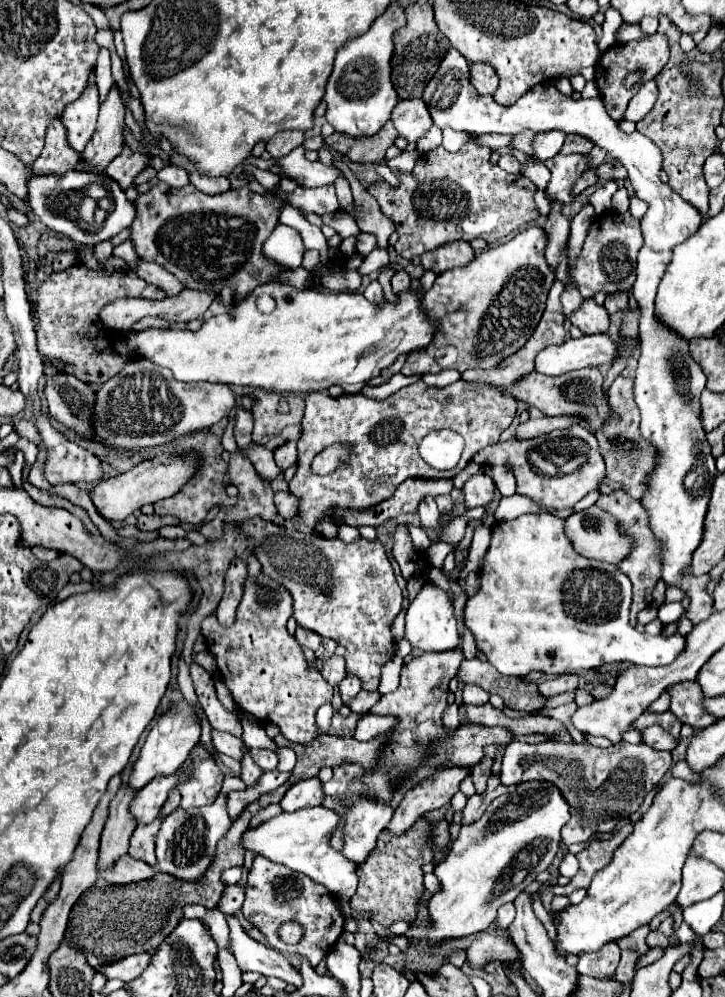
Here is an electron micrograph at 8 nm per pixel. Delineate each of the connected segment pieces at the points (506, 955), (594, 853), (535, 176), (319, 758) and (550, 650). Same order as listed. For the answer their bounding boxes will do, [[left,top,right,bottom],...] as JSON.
[[466,932,518,970],[552,822,632,896],[512,150,550,190],[274,734,386,784],[464,514,684,676]]

